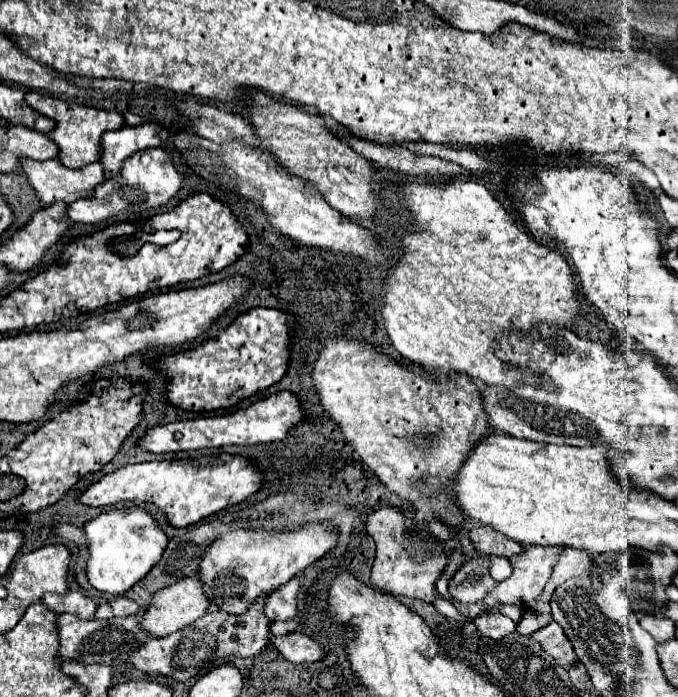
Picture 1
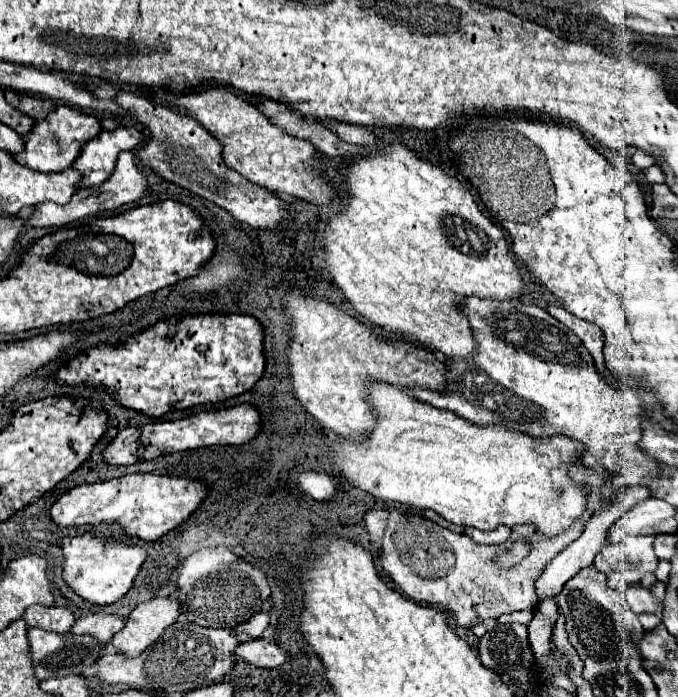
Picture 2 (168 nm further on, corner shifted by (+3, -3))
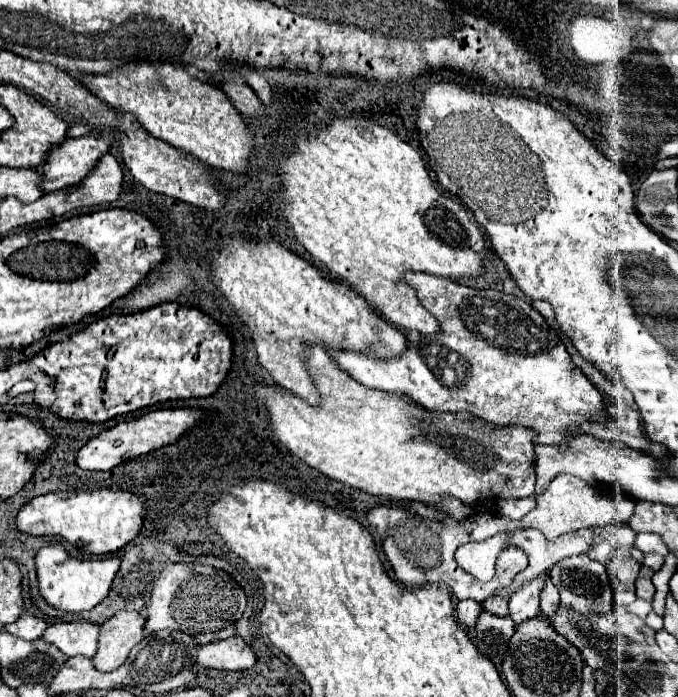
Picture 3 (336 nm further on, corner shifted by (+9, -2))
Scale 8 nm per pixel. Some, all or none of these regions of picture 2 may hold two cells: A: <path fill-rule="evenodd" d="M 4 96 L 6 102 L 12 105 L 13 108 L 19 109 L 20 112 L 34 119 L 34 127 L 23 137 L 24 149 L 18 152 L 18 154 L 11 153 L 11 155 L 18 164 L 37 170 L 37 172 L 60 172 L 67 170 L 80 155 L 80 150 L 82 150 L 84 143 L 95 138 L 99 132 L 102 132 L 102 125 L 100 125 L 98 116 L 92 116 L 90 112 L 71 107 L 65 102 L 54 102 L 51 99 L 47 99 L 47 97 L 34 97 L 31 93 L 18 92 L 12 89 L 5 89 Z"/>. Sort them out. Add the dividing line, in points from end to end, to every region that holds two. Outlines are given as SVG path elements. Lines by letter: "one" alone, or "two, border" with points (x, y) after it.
A: one

